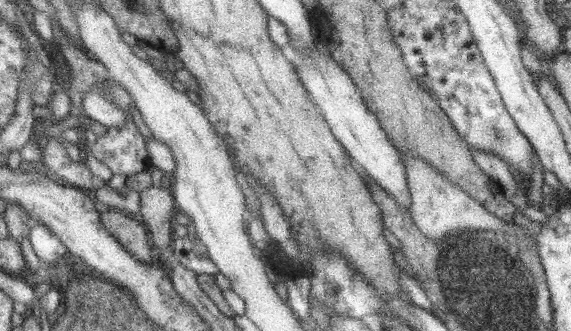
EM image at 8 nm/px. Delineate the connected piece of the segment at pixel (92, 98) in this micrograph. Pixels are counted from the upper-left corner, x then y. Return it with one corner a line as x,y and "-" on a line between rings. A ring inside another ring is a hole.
95,89
83,92
81,106
91,119
107,127
123,125
129,117
122,109
113,105
105,96
95,91

